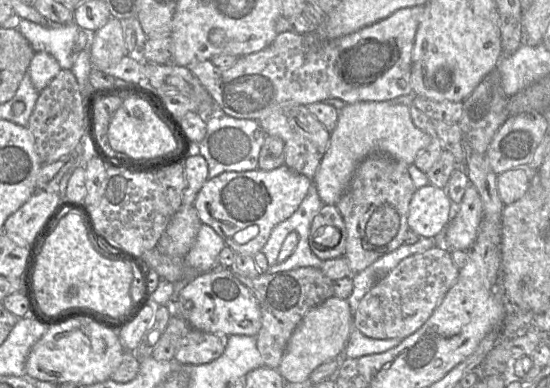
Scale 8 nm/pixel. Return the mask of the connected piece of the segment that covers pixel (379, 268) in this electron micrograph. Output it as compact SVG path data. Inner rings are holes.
M421 237L414 244L403 244L396 250L385 254L377 259L364 270L353 274L353 290L348 297L348 302L352 311L352 316L356 311L361 299L377 283L381 278L386 276L393 268L395 268L403 259L416 253L424 251L436 246L434 238Z

